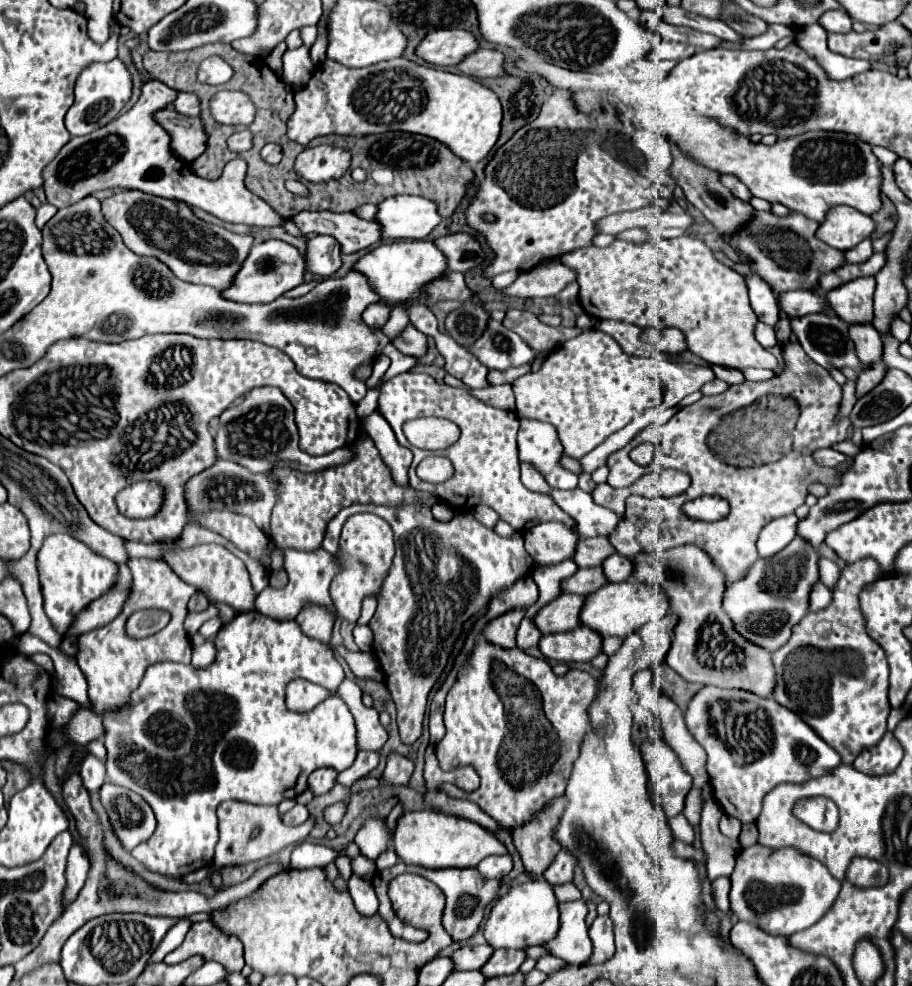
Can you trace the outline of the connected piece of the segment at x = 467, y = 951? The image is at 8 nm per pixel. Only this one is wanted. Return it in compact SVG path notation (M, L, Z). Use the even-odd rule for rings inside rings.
M490 944L462 946L460 950L456 950L452 954L452 960L456 964L456 970L478 970L488 962L492 952L494 952L494 948Z

